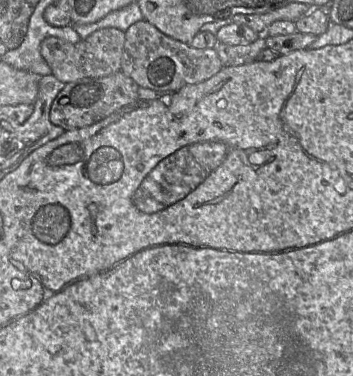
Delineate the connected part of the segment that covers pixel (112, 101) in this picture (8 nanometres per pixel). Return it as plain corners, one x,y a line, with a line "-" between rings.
122,71
105,77
82,78
66,83
51,105
50,122
65,131
91,126
120,108
137,101
138,88
139,85

